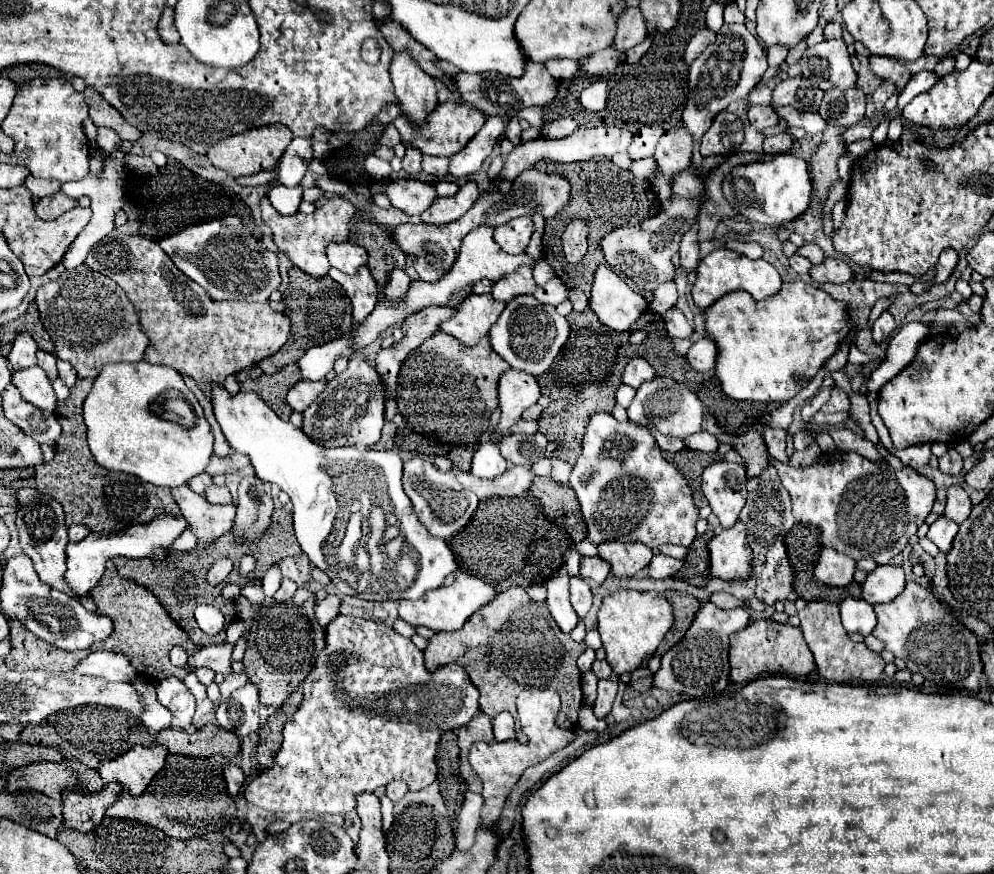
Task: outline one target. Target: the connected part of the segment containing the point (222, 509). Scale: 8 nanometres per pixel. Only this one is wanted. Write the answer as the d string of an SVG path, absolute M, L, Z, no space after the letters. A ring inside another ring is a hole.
M190 487L172 489L172 497L188 525L192 525L192 533L198 537L198 549L208 549L232 529L234 505L212 505Z

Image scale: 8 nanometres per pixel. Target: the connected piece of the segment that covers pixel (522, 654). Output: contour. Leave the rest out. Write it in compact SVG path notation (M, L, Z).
M510 587L498 593L492 601L482 605L458 631L438 631L424 651L424 661L428 669L436 669L444 663L458 663L470 675L470 681L480 691L480 711L488 717L498 715L500 711L508 709L515 722L516 739L522 744L528 742L528 737L521 731L516 699L524 689L538 687L538 689L554 689L562 697L562 709L558 713L558 727L562 729L576 729L578 727L578 711L584 705L584 695L580 687L580 669L576 667L578 655L586 649L584 641L574 641L570 635L562 633L556 621L552 619L546 603L532 601L522 587Z

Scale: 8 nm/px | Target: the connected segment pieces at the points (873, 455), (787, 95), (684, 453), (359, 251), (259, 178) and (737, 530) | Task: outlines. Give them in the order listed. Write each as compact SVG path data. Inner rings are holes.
M832 429L828 433L834 440L837 451L856 451L876 465L888 465L888 461L878 453L878 449L870 441L854 435L850 429Z
M794 77L784 79L776 85L772 93L772 105L790 105L794 109L804 111L818 111L822 101L822 91L818 91L808 79Z
M684 447L678 453L664 453L664 459L678 465L680 471L686 475L686 479L690 481L690 487L694 491L694 499L698 507L704 507L706 499L702 495L702 471L706 465L710 465L712 461L718 461L720 455L718 453L704 453L704 451L692 451L688 447Z
M332 243L332 245L328 245L326 255L328 255L328 261L332 267L336 267L348 275L354 275L368 261L366 249L352 245L352 243L340 243L340 245Z
M261 171L257 174L237 178L237 182L246 186L266 185L276 177L275 171Z
M710 515L708 523L714 529L714 537L708 543L710 575L728 583L752 577L752 549L746 539L744 523L736 521L732 529L724 529L716 515Z

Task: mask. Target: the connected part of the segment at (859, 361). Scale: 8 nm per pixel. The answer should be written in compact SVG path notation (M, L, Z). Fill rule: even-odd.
M852 330L849 331L848 335L852 337L850 351L848 355L848 362L856 365L863 365L864 363L868 363L868 361L872 361L870 360L868 354L860 352L858 348L855 346L855 337L852 334Z

